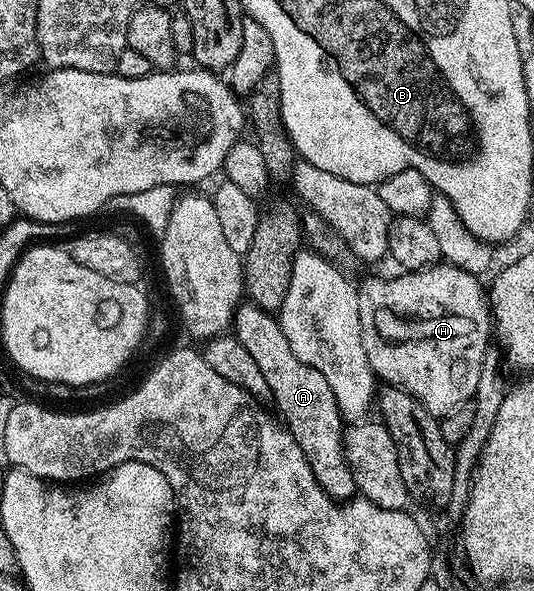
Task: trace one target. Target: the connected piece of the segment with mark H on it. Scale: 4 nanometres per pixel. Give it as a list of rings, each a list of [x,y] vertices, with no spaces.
[[[445,261],[439,262],[432,267],[426,267],[423,271],[407,271],[398,273],[395,279],[370,279],[366,284],[358,287],[358,304],[360,305],[360,325],[362,326],[362,344],[364,353],[368,357],[368,365],[375,376],[383,380],[383,384],[398,387],[406,391],[412,397],[416,397],[428,409],[428,413],[439,417],[447,416],[450,412],[456,411],[463,405],[469,404],[474,397],[474,390],[480,381],[480,369],[486,356],[488,348],[492,343],[492,316],[487,292],[484,290],[484,283],[477,275],[465,272],[464,269],[454,267],[453,264]]]

